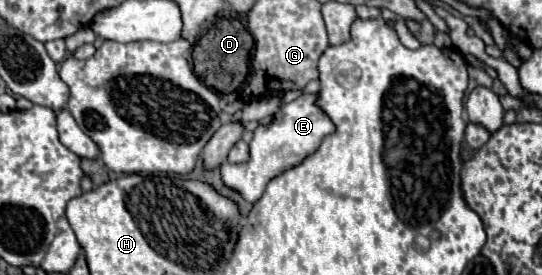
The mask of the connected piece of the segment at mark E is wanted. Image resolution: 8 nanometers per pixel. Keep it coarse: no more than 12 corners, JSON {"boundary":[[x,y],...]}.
{"boundary":[[316,93],[260,125],[250,159],[222,163],[222,181],[256,203],[336,125]]}

